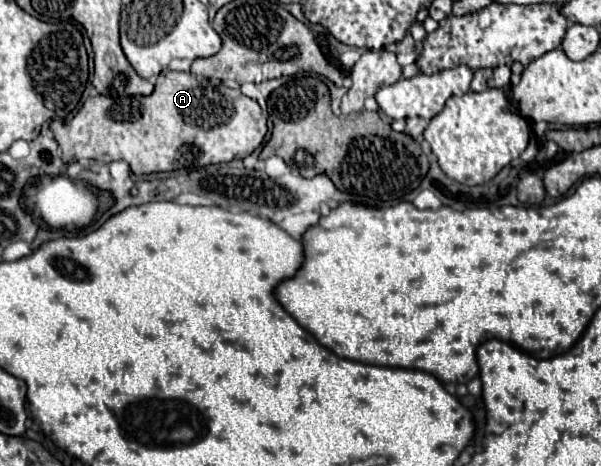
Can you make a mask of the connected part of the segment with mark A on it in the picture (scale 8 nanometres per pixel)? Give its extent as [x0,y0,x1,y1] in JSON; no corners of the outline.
[51,69,267,175]

